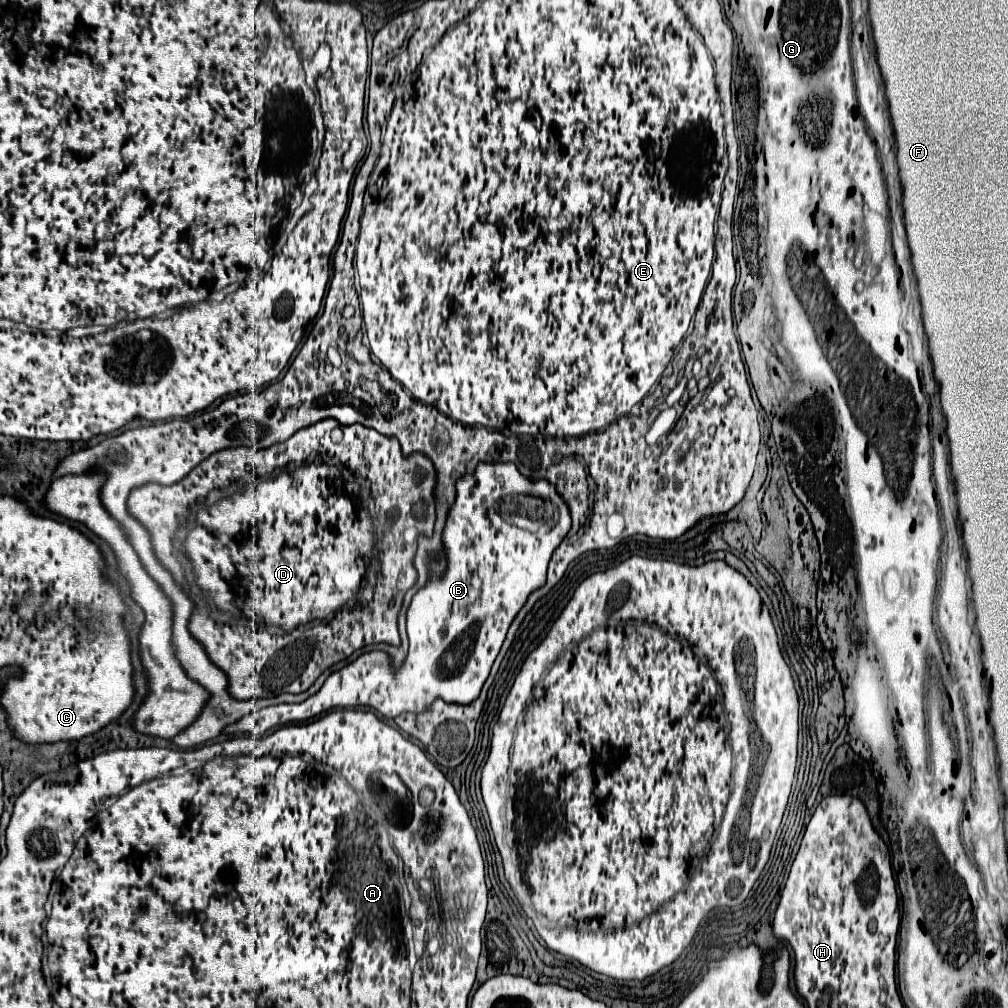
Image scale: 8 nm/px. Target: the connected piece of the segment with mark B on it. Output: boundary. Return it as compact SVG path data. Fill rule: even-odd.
M480 462L474 474L464 474L456 484L456 500L448 512L444 530L442 530L442 546L446 556L446 572L442 576L434 576L430 572L426 586L422 586L406 612L406 628L408 628L409 648L406 660L400 668L392 666L392 660L386 652L374 650L358 656L354 662L344 666L338 672L332 672L324 686L306 698L300 704L276 704L264 710L252 712L228 726L224 734L254 734L262 736L268 730L282 726L286 722L304 722L316 718L334 708L354 708L354 706L370 706L386 718L394 718L402 712L426 712L436 698L442 698L450 704L470 704L480 696L480 690L490 674L490 668L502 648L506 632L516 618L518 610L526 604L528 596L546 584L546 570L552 558L552 552L560 546L564 536L570 532L572 518L568 504L558 494L556 486L548 480L530 480L518 472L512 462ZM516 516L540 516L538 526L522 528L516 524Z

